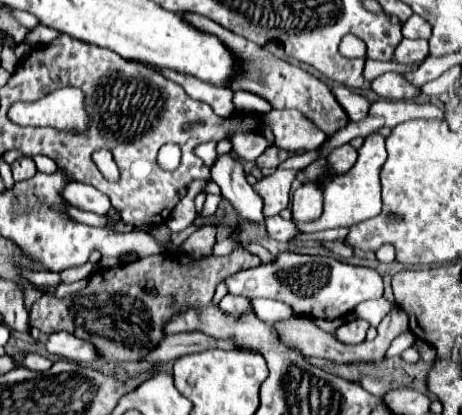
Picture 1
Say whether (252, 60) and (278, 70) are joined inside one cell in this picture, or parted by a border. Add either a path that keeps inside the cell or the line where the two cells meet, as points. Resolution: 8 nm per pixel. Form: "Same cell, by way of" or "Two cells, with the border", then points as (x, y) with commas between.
Same cell, by way of (265, 63)

